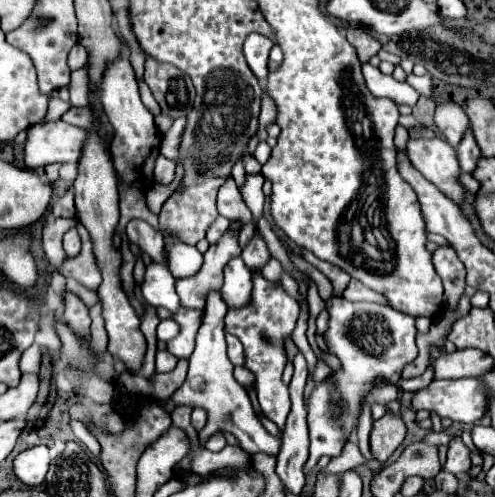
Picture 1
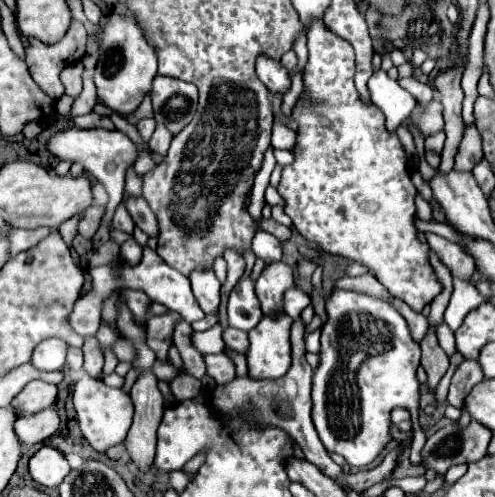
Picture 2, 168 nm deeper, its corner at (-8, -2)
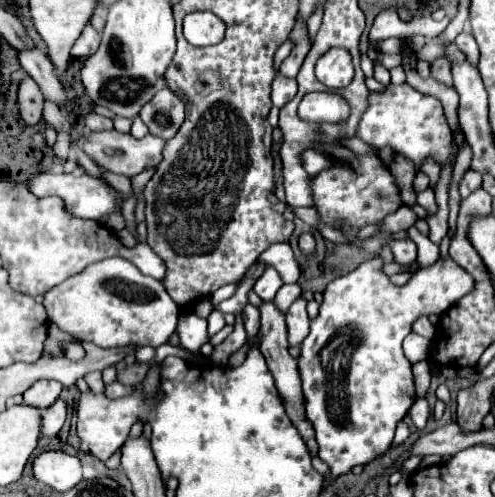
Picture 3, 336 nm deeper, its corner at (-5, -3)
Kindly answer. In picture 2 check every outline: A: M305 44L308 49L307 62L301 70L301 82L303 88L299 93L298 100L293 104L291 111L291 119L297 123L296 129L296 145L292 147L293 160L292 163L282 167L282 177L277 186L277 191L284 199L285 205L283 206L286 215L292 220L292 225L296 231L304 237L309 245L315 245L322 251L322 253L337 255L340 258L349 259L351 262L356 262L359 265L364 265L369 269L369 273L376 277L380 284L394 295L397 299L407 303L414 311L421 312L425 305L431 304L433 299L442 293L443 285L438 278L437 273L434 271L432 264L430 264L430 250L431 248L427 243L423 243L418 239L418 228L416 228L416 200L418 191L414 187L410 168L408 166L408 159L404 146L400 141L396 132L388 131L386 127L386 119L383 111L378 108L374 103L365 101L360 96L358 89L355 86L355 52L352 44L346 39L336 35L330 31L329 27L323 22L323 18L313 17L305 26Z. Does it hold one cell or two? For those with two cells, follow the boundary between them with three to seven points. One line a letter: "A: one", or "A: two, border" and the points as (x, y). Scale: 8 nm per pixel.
A: one

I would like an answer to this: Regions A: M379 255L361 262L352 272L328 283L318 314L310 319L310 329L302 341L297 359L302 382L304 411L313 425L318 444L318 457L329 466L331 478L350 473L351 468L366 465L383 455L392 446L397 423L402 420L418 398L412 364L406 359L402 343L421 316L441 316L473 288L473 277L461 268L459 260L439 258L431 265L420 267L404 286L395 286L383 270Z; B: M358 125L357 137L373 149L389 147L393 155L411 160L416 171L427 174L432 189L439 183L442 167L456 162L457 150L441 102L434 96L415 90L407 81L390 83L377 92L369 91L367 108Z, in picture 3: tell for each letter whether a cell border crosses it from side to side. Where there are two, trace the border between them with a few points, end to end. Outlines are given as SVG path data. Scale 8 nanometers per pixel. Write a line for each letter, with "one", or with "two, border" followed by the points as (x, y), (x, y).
A: one
B: two, border (441, 167), (429, 156), (423, 161), (421, 169)

